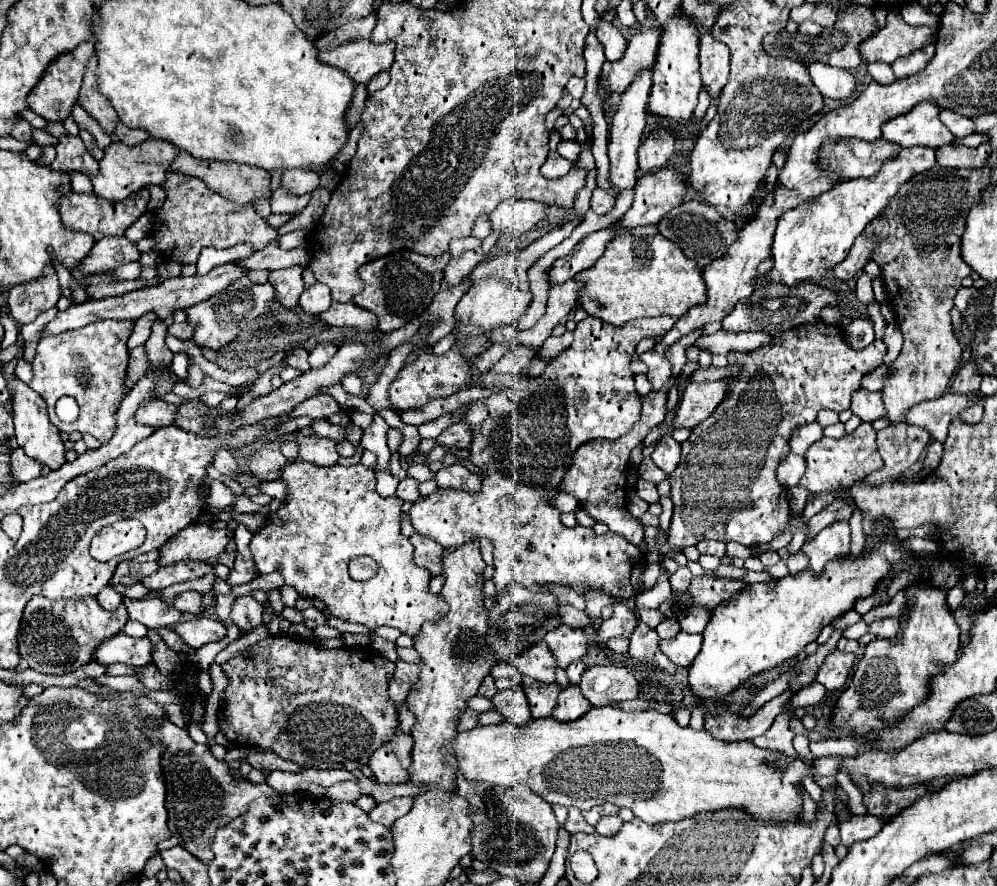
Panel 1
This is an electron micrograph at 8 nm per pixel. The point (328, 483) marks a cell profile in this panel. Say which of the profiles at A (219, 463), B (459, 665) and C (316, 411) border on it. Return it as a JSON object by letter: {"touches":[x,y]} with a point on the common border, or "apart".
{"A":"apart","B":{"touches":[434,619]},"C":"apart"}

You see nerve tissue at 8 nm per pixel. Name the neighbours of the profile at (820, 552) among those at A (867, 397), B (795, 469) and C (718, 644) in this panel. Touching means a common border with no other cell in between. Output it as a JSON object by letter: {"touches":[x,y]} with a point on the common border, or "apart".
{"A":"apart","B":"apart","C":{"touches":[825,566]}}

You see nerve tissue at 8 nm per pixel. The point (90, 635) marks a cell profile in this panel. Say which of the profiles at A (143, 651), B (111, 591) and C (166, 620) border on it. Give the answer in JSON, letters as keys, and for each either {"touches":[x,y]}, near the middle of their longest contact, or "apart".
{"A":{"touches":[102,641]},"B":{"touches":[105,608]},"C":{"touches":[126,610]}}

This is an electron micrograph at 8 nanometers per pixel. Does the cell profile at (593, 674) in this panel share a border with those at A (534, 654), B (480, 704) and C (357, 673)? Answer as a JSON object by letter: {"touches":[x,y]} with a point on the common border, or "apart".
{"A":"apart","B":"apart","C":"apart"}

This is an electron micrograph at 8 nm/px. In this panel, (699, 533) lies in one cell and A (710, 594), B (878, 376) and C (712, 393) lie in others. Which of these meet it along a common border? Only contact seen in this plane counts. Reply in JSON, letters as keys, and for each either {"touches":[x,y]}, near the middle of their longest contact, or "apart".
{"A":"apart","B":{"touches":[868,373]},"C":{"touches":[716,407]}}

